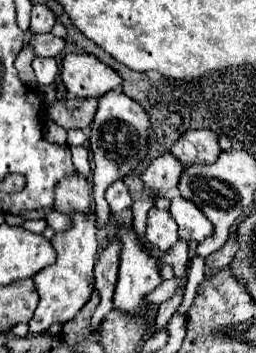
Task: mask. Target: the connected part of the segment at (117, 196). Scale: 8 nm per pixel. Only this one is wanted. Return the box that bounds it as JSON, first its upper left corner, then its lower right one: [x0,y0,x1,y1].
[106,179,132,215]

